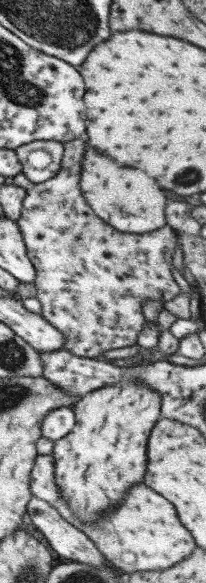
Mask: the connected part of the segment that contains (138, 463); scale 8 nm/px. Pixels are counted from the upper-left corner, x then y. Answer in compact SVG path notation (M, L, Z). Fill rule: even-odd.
M126 379L119 383L107 386L106 388L100 388L100 390L91 391L87 395L84 395L78 402L75 402L71 409L75 414L74 428L60 440L53 441L53 455L55 458L55 483L59 486L60 492L63 494L64 500L68 503L68 506L72 509L73 515L76 515L79 519L82 519L85 523L95 525L96 518L100 518L107 510L115 507L127 494L126 490L136 484L136 480L143 480L147 471L147 444L152 428L156 424L157 420L160 420L163 416L161 414L161 395L158 392L154 392L152 388L148 390L148 385L139 383L134 379Z

